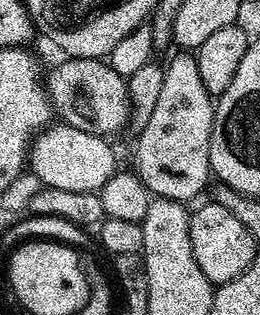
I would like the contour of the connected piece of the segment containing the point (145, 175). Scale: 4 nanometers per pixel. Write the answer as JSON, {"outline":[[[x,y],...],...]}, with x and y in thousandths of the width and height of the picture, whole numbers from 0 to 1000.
{"outline":[[[681,168],[665,190],[631,203],[627,283],[612,283],[612,321],[596,321],[596,346],[581,359],[581,384],[538,406],[527,441],[527,530],[519,552],[565,587],[577,622],[612,632],[665,632],[681,644],[712,644],[742,632],[788,590],[808,590],[804,463],[812,460],[812,410],[819,406],[823,305],[781,270],[781,244],[765,244],[765,206],[754,184],[727,168]]]}

